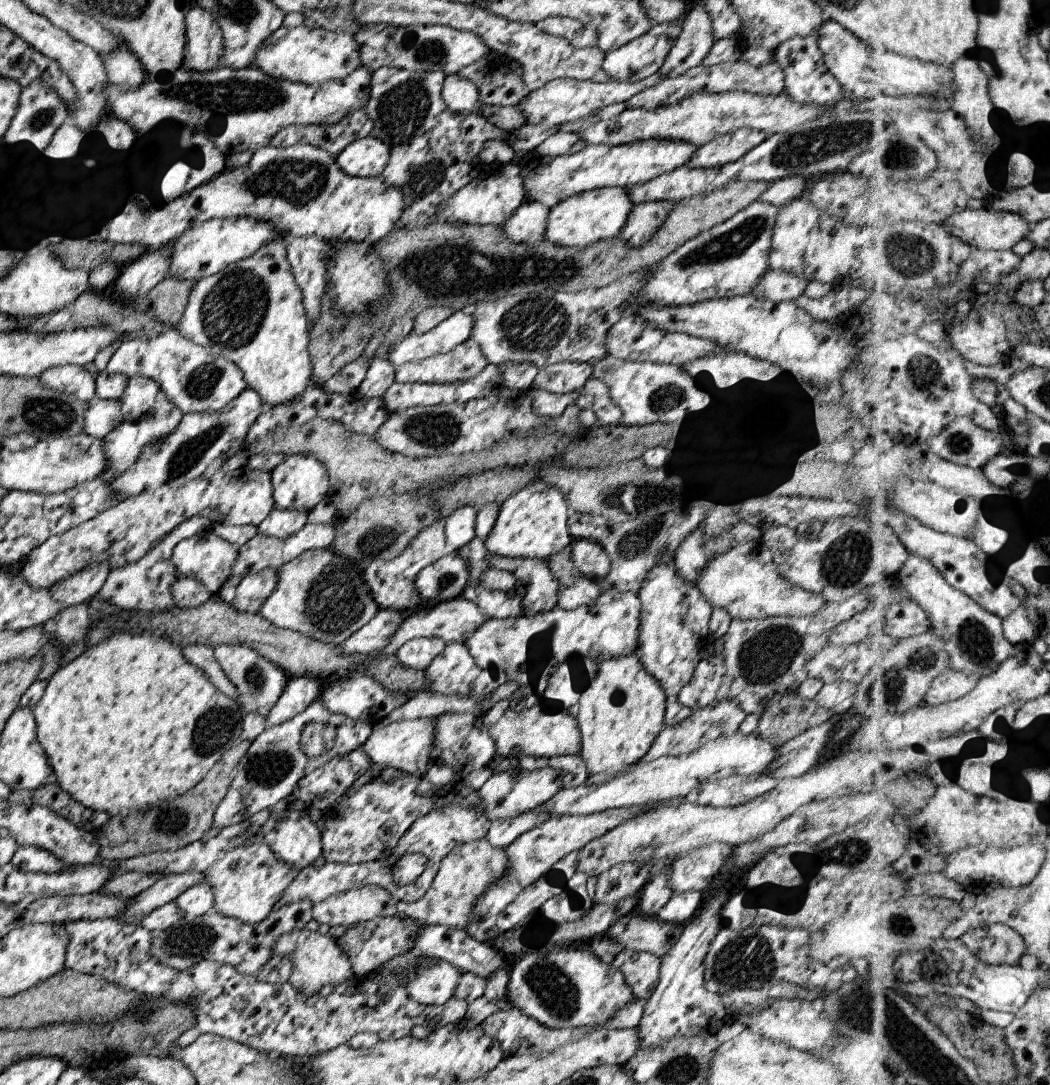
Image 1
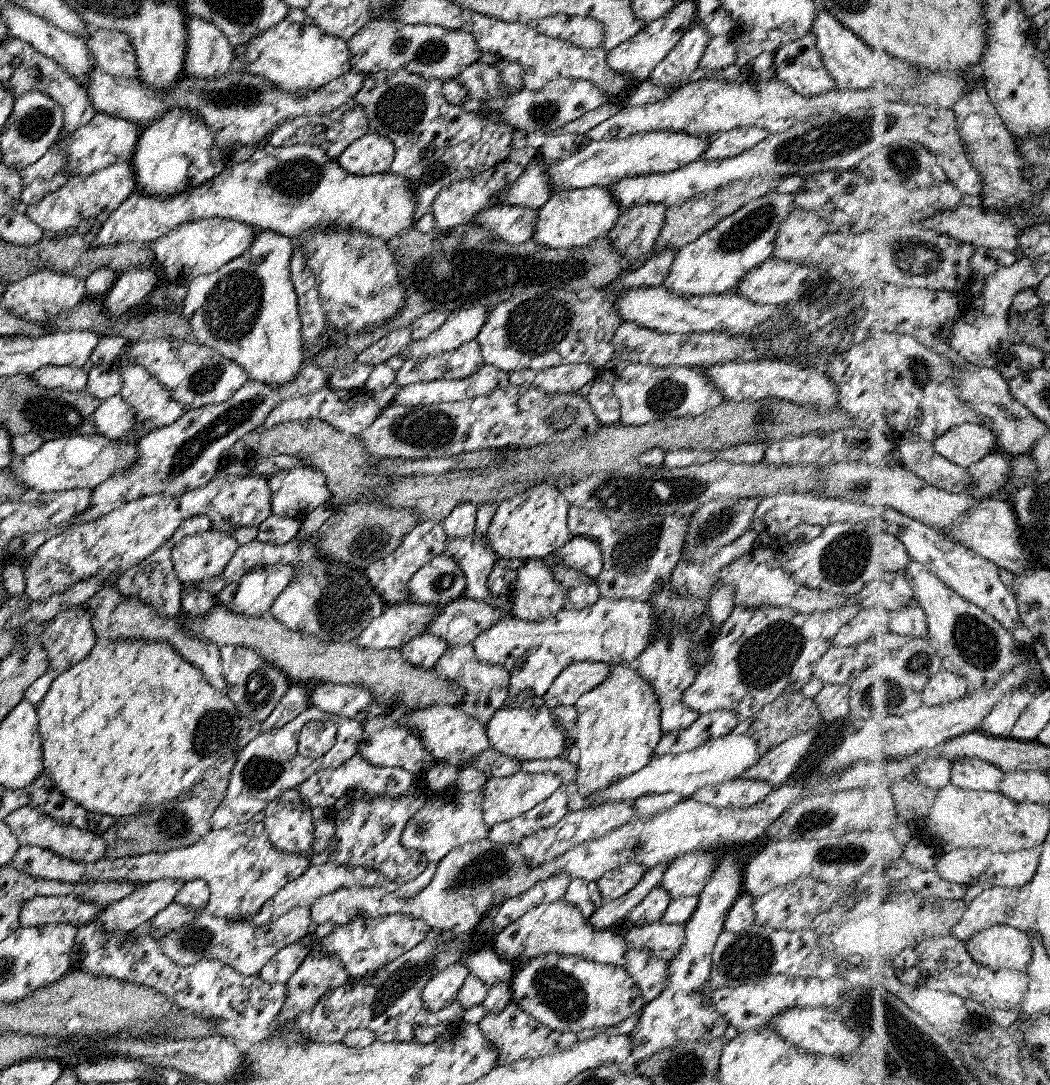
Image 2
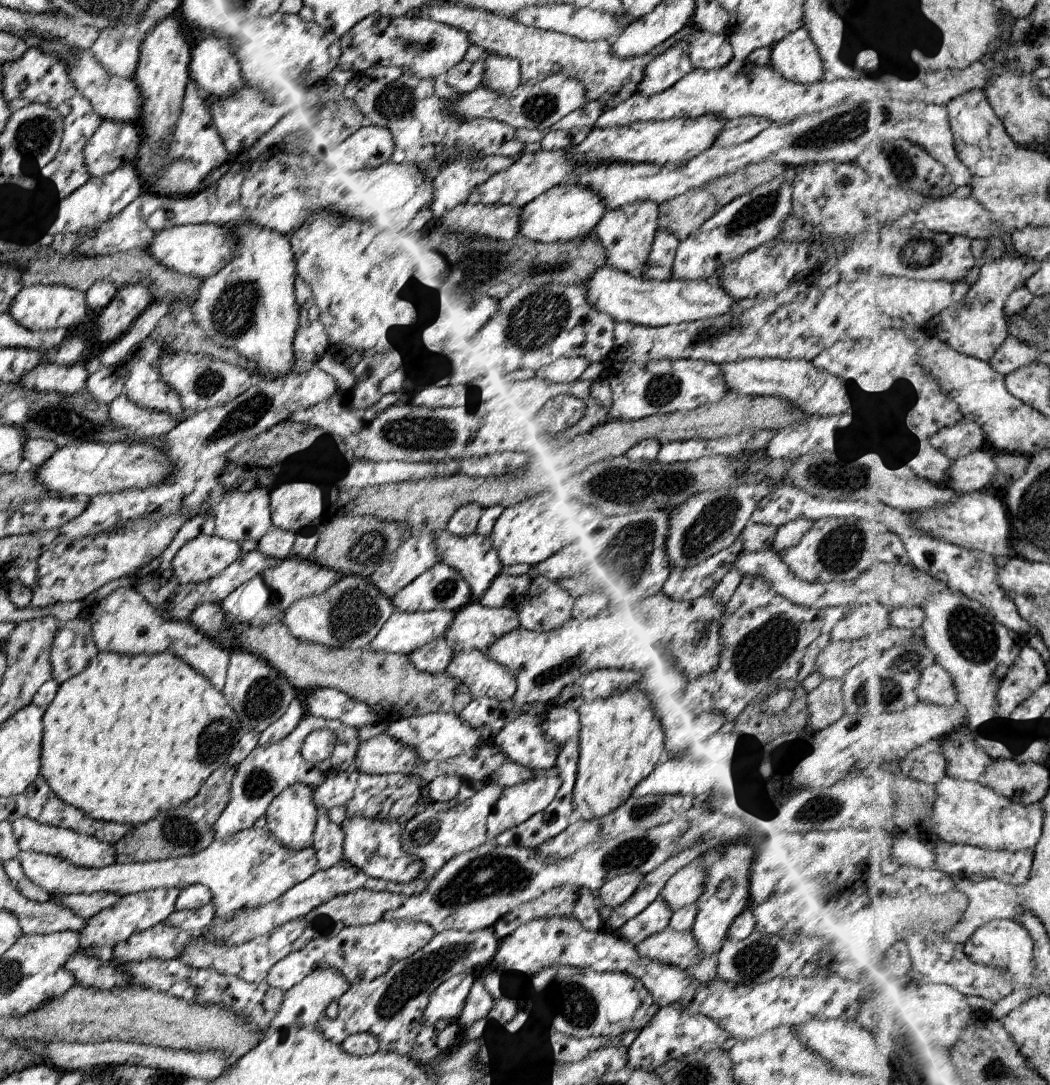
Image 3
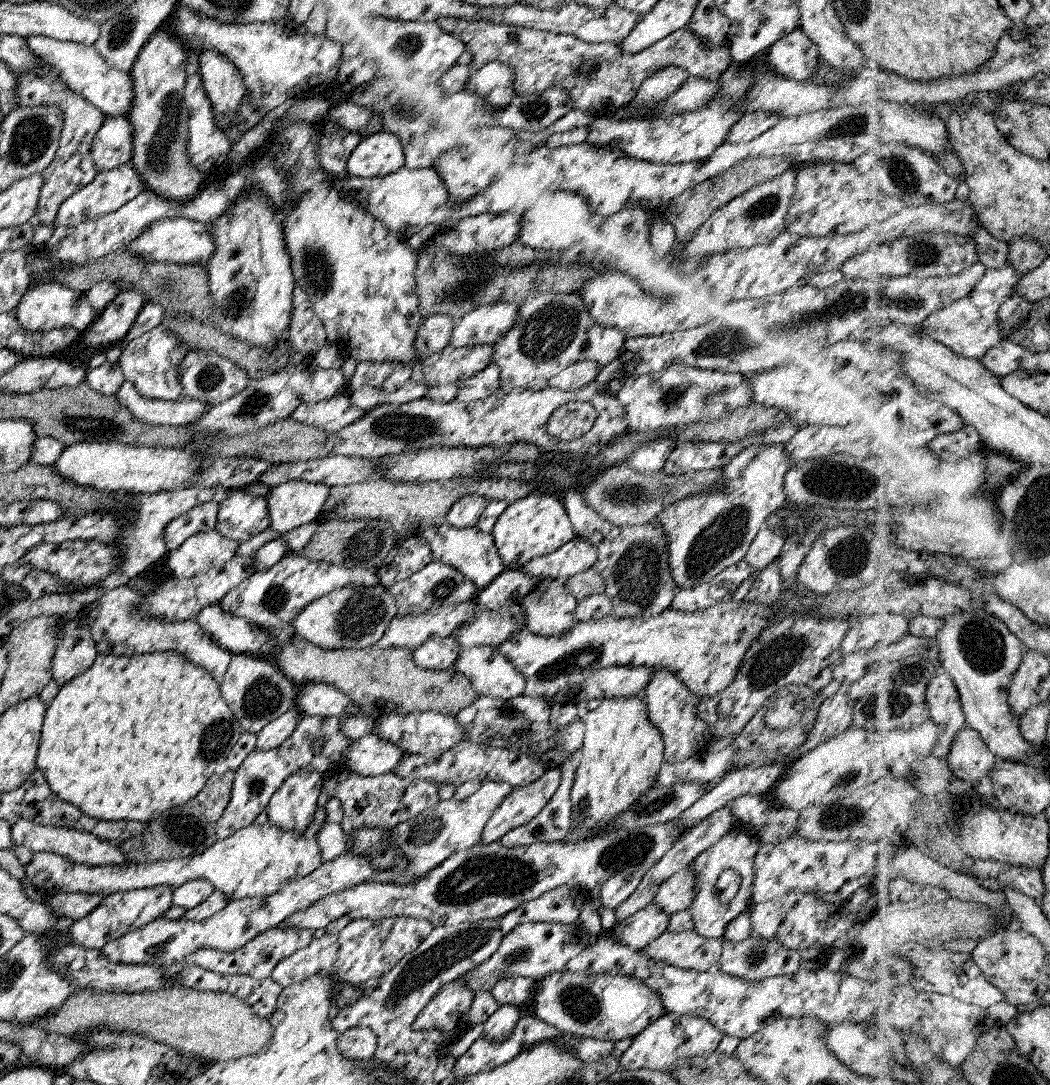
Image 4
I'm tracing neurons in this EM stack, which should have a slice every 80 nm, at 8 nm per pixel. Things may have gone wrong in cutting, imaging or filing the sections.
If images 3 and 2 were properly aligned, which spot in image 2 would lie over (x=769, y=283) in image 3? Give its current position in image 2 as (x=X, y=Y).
(x=773, y=289)

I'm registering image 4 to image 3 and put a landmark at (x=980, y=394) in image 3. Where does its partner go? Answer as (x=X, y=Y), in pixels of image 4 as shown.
(x=979, y=396)

